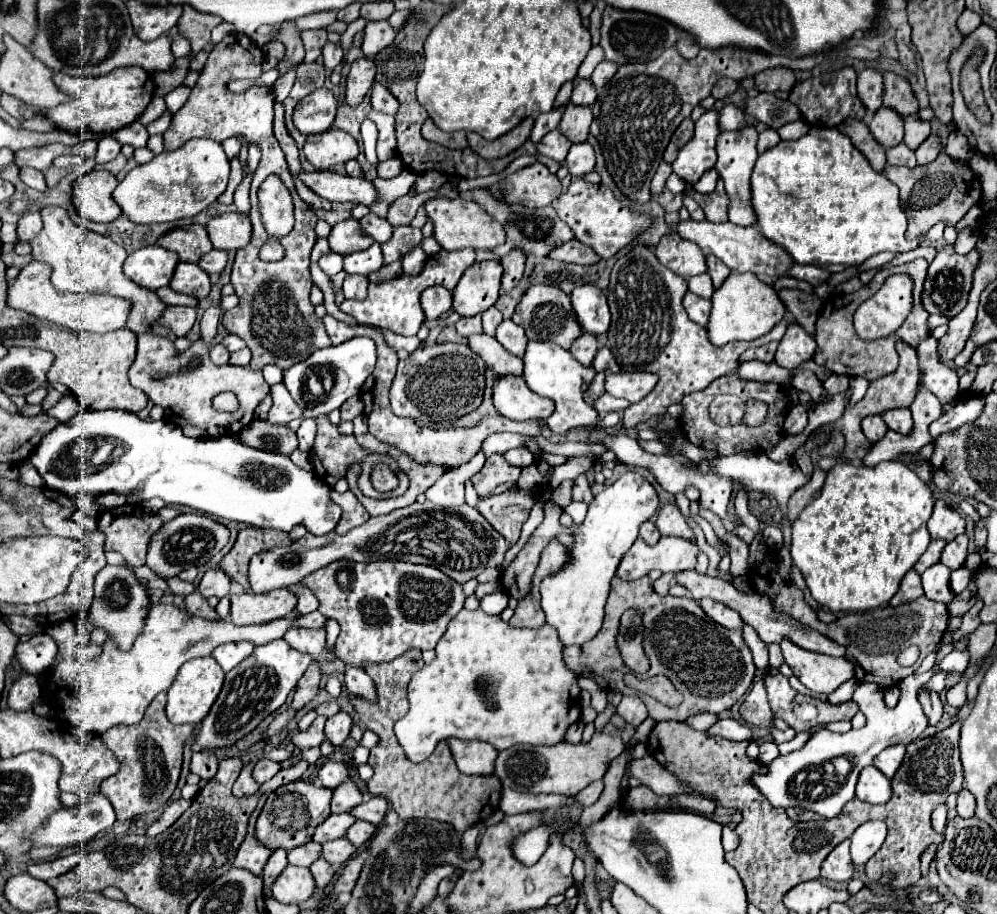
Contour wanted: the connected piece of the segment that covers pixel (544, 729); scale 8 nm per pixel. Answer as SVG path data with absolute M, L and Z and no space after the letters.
M461 610L447 632L439 640L435 652L437 658L419 670L409 682L409 712L395 724L395 736L405 754L413 762L423 762L437 746L439 740L457 736L463 740L483 740L497 750L511 748L515 744L559 744L565 740L565 732L581 716L581 702L577 690L577 678L567 670L561 658L563 644L557 638L553 626L543 628L511 628L501 616L489 616L483 610Z

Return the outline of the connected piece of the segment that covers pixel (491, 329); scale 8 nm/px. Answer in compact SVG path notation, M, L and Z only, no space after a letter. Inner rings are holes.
M491 306L489 310L483 312L483 330L491 336L495 336L497 326L503 322L503 314L499 314L499 310L495 306Z

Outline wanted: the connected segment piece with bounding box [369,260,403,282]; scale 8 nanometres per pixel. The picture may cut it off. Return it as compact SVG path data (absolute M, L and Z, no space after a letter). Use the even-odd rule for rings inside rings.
M401 260L393 262L393 264L385 264L381 270L369 274L369 282L381 282L381 280L391 280L395 276L401 276L403 270L401 270Z

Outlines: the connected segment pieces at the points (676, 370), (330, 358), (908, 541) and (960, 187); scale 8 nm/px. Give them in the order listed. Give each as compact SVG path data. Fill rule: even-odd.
M635 244L631 246L625 254L621 254L611 270L611 280L609 280L609 306L611 306L611 330L607 332L607 348L615 354L615 360L621 364L623 370L627 372L635 372L635 370L645 370L645 372L655 372L659 376L657 388L643 398L643 402L637 402L633 406L629 406L625 410L625 420L621 422L621 426L625 430L635 428L639 422L647 422L651 418L663 416L667 412L667 408L671 404L677 404L683 400L685 394L695 392L695 390L703 390L709 382L713 382L719 376L731 374L737 370L739 364L739 354L743 354L747 348L757 348L763 346L771 340L781 340L787 326L793 322L789 318L783 318L769 334L751 340L751 342L731 342L725 346L715 346L711 344L707 330L693 324L687 316L687 312L683 310L683 296L687 292L687 282L673 274L671 270L667 270L657 258L655 258L655 248L647 246L647 244Z
M351 338L343 344L337 344L337 346L329 346L329 348L321 348L317 352L313 352L307 360L295 364L293 368L285 370L283 374L283 384L287 386L287 390L291 392L293 400L301 406L303 410L303 418L317 418L319 414L329 414L331 410L339 408L345 400L349 400L351 396L359 394L363 382L371 376L373 368L375 368L375 362L377 362L377 344L371 340L371 338ZM321 366L327 366L329 374L333 376L333 388L329 394L325 396L315 396L307 390L307 374L311 372L317 372Z
M889 460L889 462L881 462L877 466L853 466L853 464L835 464L827 478L825 478L825 484L819 492L819 496L807 504L803 508L803 512L799 514L799 518L793 522L793 564L801 570L805 582L807 582L807 588L811 592L811 596L821 604L825 606L829 612L867 612L867 610L875 610L883 604L887 604L893 594L899 590L899 584L901 584L901 578L915 566L917 558L927 550L929 546L929 532L927 532L927 520L933 512L933 496L931 496L931 490L929 486L909 468L905 468L901 462L895 462L895 460Z
M939 154L931 164L915 168L887 166L885 176L901 190L901 208L909 218L909 228L905 232L907 240L915 240L937 222L955 226L971 206L981 202L981 188L977 176L967 164L963 164L961 160L953 160L949 154Z

